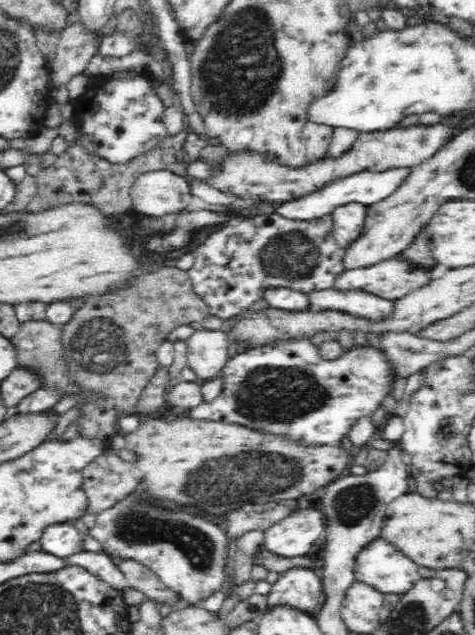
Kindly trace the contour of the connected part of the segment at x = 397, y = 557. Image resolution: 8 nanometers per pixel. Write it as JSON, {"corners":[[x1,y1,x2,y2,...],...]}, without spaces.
{"corners":[[384,539,372,541,358,553,354,575,356,581,364,581,385,594,404,595,416,581,422,579,418,565]]}

